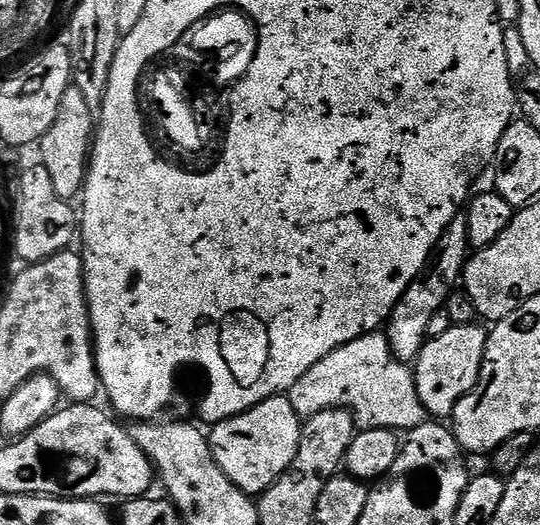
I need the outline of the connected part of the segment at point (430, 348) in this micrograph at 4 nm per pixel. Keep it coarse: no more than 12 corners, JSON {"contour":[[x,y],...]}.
{"contour":[[453,325],[413,370],[426,415],[452,419],[479,380],[489,330]]}

